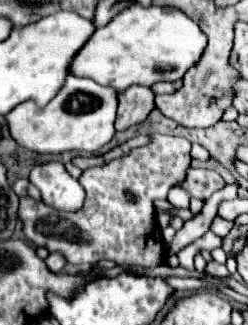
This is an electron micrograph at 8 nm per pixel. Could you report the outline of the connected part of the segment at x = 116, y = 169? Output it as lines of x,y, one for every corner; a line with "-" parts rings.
154,133
148,145
132,149
126,157
86,169
78,179
86,191
86,203
76,213
54,211
30,195
20,197
18,217
24,223
26,239
36,247
46,247
50,253
60,251
74,265
96,265
104,259
118,265
168,265
154,201
166,199
168,191
186,179
192,161
190,145
184,137

